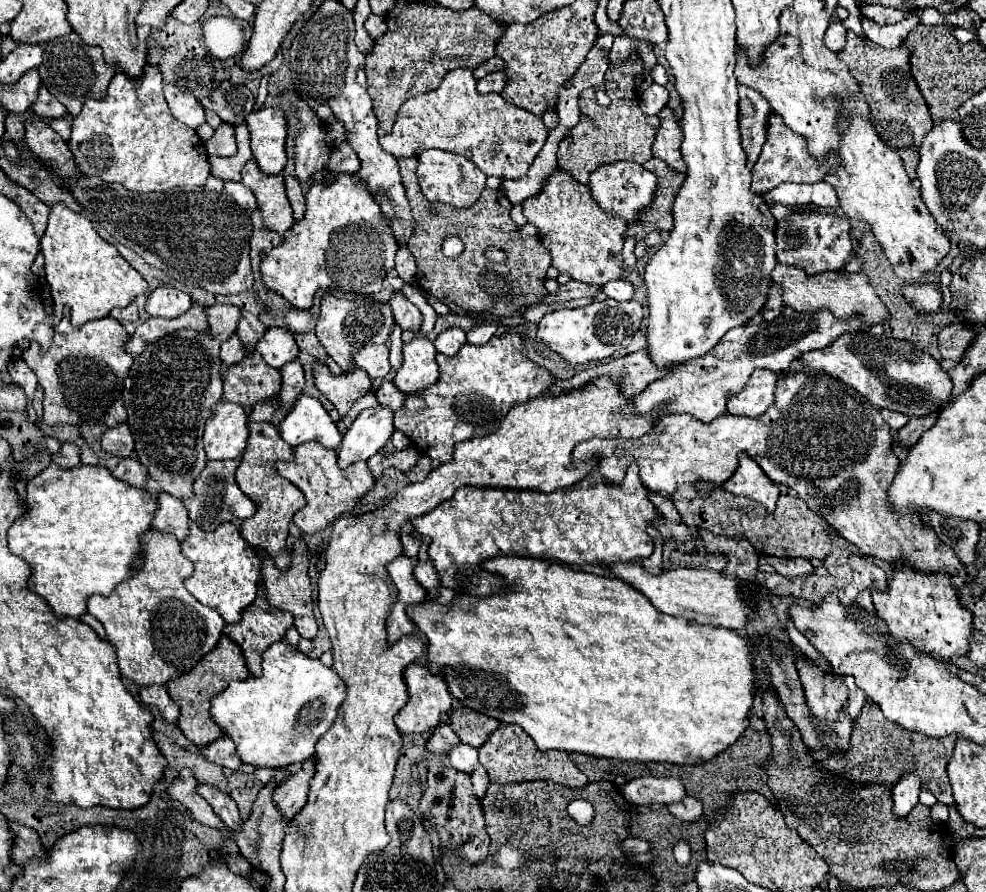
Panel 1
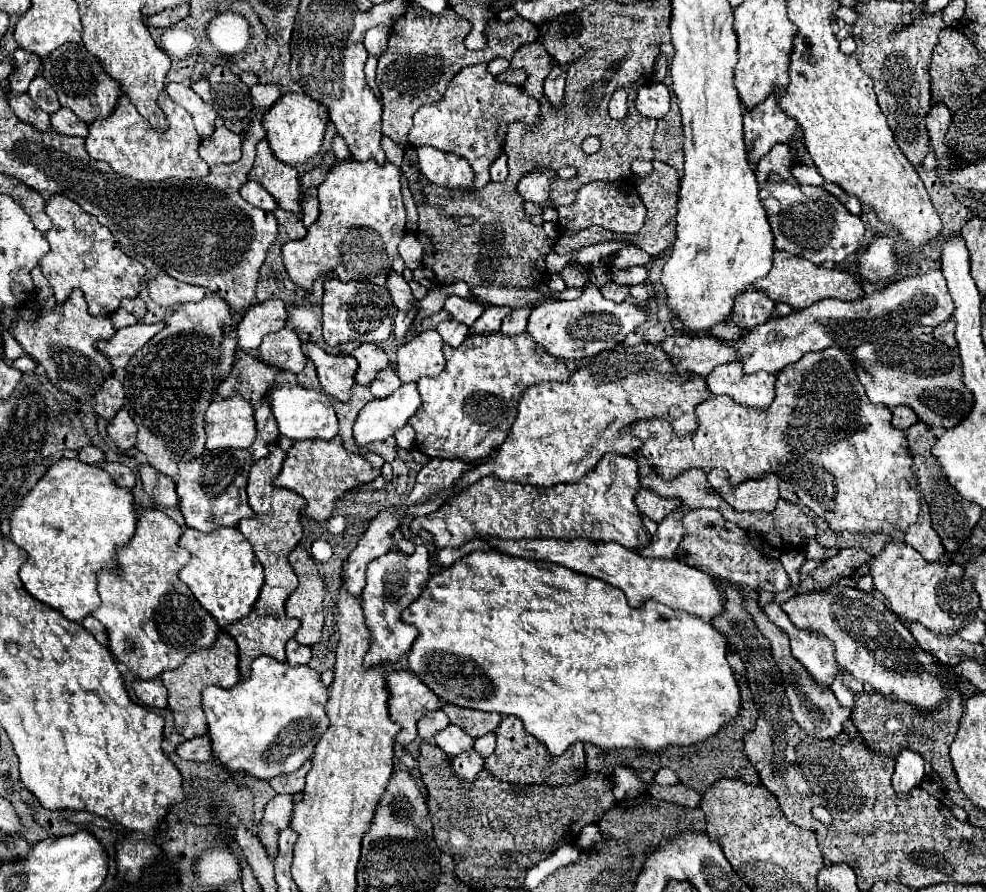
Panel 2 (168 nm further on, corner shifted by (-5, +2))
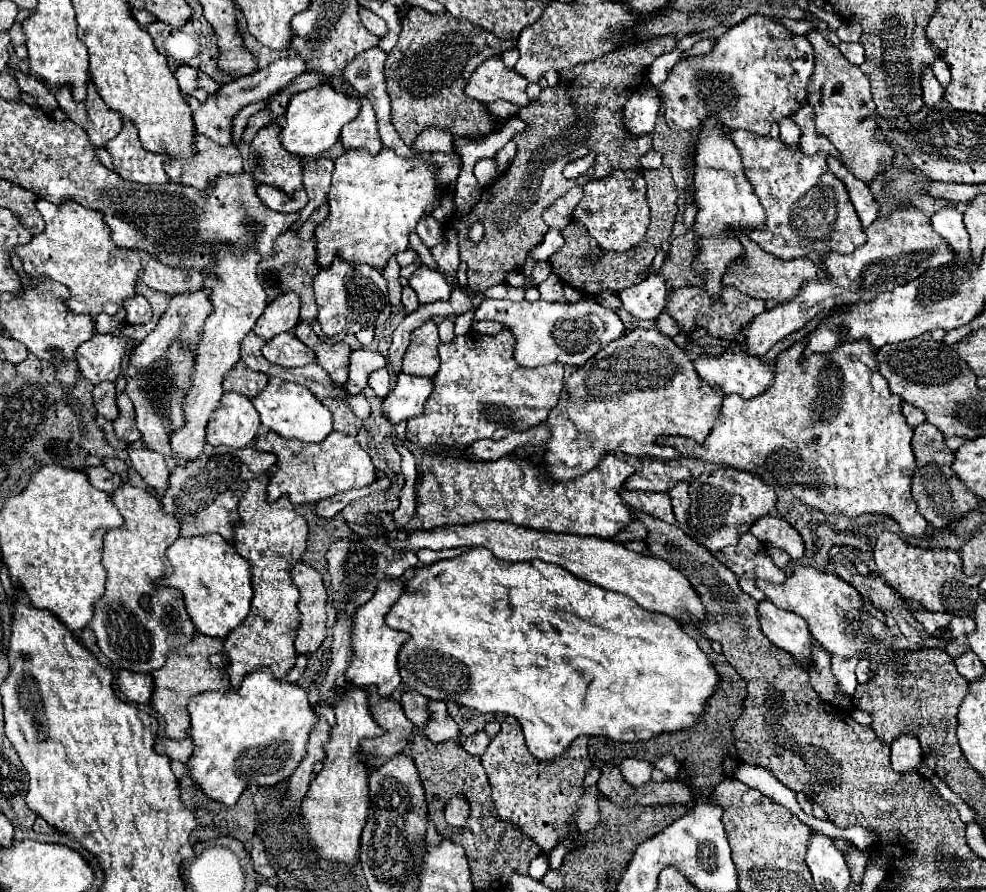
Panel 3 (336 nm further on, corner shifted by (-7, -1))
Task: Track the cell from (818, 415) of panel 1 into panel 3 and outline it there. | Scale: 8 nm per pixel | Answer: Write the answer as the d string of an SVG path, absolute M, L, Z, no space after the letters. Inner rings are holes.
M797 342L777 356L773 386L761 396L753 400L743 400L737 394L725 396L715 428L695 452L689 452L687 438L671 436L667 444L675 446L683 456L755 472L763 482L791 490L795 498L823 514L833 512L847 518L883 514L893 518L907 536L923 538L927 534L927 522L911 496L911 478L915 472L915 454L911 450L913 430L909 430L901 414L901 398L889 392L887 380L877 370L875 350L871 350L869 342L843 342L835 352L811 354L811 358L799 362L803 346L805 342Z

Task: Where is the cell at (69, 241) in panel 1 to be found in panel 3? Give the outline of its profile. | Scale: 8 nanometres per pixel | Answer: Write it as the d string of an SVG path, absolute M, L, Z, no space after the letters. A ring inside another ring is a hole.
M39 200L37 210L45 220L45 230L39 236L33 236L29 244L15 250L23 262L23 270L31 278L51 278L65 284L71 290L71 296L65 302L75 314L117 314L123 302L135 296L135 282L141 270L139 254L115 246L103 216L73 200L61 204Z

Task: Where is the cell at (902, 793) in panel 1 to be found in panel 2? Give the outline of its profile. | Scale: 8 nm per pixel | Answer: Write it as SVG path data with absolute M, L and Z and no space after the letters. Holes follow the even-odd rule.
M905 749L895 759L893 789L897 793L909 793L923 779L923 759L917 751Z

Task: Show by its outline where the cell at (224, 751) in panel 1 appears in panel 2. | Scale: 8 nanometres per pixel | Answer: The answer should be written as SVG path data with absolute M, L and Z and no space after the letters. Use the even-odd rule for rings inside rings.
M193 737L185 743L181 743L177 749L177 755L181 759L189 759L189 761L211 761L211 743L209 739L203 737Z

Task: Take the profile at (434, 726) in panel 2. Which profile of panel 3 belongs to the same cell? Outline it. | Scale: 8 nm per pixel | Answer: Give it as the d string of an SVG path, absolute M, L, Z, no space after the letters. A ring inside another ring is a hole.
M405 690L401 694L401 704L403 704L403 710L407 714L407 718L417 726L417 728L425 728L431 714L429 712L429 702L423 694L415 692L415 690Z

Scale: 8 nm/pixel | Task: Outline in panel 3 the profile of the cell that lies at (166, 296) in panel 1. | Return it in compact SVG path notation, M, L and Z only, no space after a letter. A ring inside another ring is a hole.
M151 258L143 270L141 280L153 290L159 290L167 296L177 296L177 294L199 292L203 288L205 276L197 270L189 270L189 272L175 270L175 268L161 264L159 260Z

